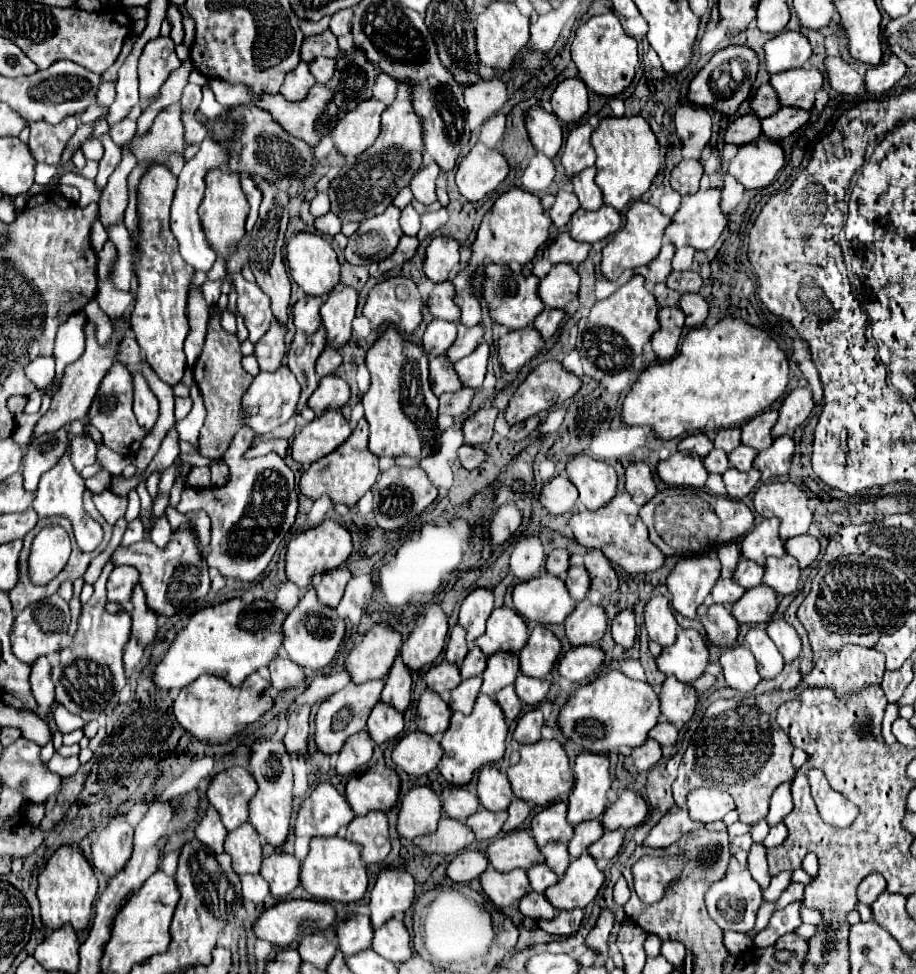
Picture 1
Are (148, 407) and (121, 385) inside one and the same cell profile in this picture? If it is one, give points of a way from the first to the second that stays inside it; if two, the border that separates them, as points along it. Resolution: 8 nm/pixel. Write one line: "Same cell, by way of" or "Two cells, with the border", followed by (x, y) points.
Two cells, with the border (133, 370), (134, 404), (132, 407), (137, 422), (146, 432), (146, 435)

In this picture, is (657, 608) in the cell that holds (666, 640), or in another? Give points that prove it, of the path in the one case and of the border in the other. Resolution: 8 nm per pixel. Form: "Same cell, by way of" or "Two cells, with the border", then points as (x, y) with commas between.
Same cell, by way of (658, 624)

